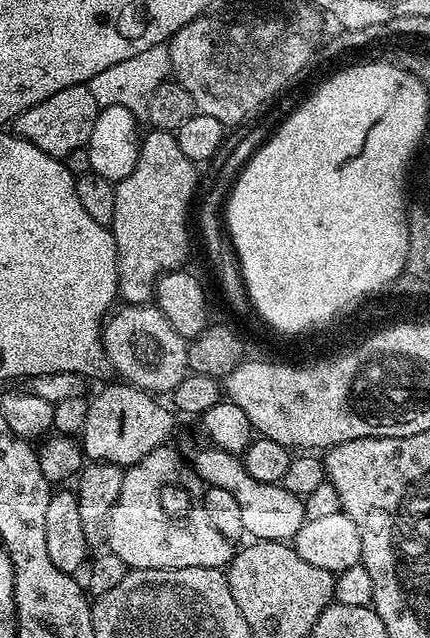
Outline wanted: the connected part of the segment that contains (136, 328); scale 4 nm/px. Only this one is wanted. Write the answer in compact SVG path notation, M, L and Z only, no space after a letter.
M154 304L120 305L104 321L101 341L103 351L107 353L110 369L112 371L115 369L120 379L130 382L133 386L138 386L140 390L170 392L175 390L177 384L181 384L181 380L189 373L188 339L181 337L175 331L173 324L165 320L159 307Z

